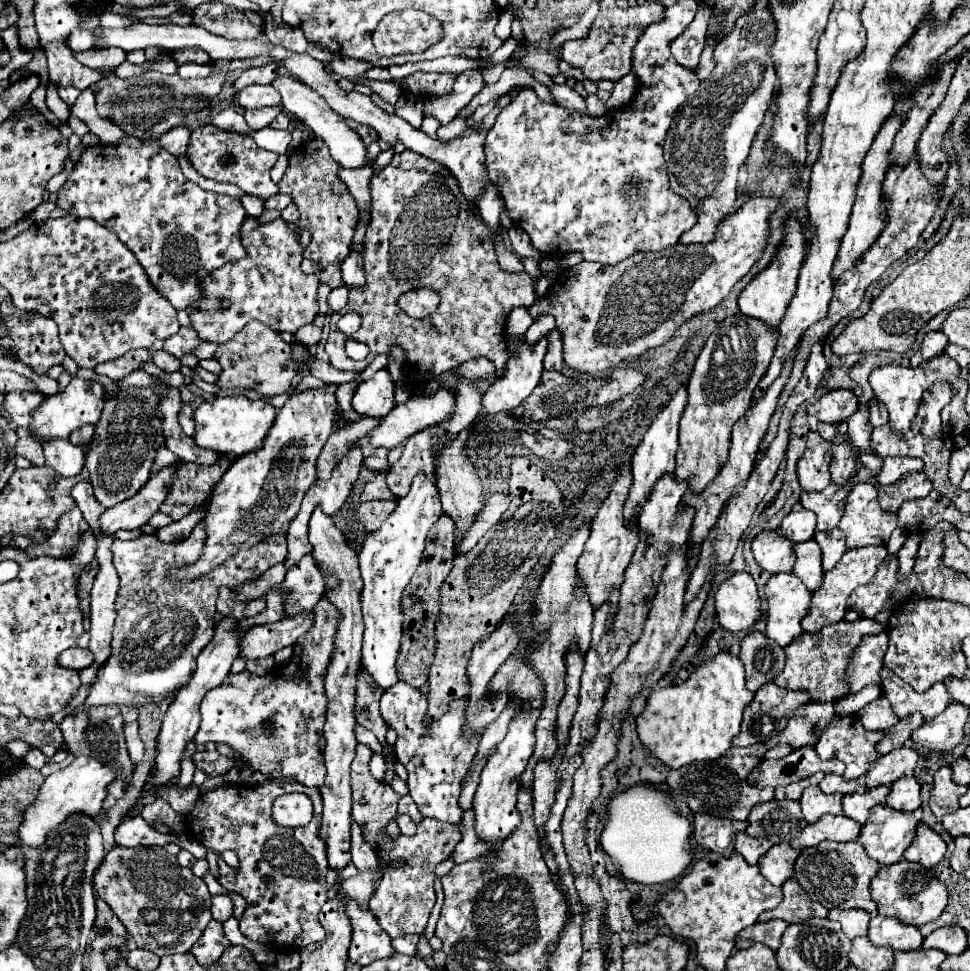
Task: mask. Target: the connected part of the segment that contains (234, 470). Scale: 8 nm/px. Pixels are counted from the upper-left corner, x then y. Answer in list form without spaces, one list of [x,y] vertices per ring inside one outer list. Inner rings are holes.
[[[327,384],[323,388],[295,392],[277,412],[275,426],[271,426],[263,448],[235,458],[219,480],[219,486],[215,486],[215,494],[207,500],[207,542],[201,558],[195,566],[173,570],[173,580],[191,580],[207,574],[239,550],[277,534],[283,524],[295,518],[305,492],[315,482],[315,460],[333,432],[337,412],[335,390],[337,384]]]

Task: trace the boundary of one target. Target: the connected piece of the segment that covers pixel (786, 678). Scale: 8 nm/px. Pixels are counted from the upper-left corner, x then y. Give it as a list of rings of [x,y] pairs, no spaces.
[[[859,618],[855,622],[843,620],[835,626],[823,628],[819,634],[805,632],[801,638],[795,638],[795,642],[791,642],[785,648],[787,664],[783,672],[775,678],[775,684],[787,690],[807,690],[813,696],[813,700],[837,702],[847,694],[847,684],[843,682],[843,674],[847,670],[847,662],[855,646],[863,638],[863,634],[881,634],[881,632],[887,632],[887,628],[871,618]]]

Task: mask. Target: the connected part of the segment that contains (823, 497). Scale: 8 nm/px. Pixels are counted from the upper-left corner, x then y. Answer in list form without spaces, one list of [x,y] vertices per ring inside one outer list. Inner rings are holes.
[[[833,484],[821,492],[803,492],[801,504],[817,514],[817,530],[833,530]]]

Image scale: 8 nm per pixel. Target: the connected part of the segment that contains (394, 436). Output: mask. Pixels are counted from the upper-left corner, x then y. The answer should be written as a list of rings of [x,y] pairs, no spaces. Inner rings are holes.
[[[441,388],[433,394],[423,394],[423,396],[413,394],[407,402],[395,404],[395,408],[385,418],[381,418],[381,424],[375,430],[371,430],[365,438],[359,438],[353,446],[357,446],[363,452],[363,458],[369,458],[375,454],[377,448],[395,448],[395,446],[403,444],[409,436],[413,436],[429,426],[449,420],[453,416],[453,412],[455,412],[455,390],[451,390],[451,388]]]

